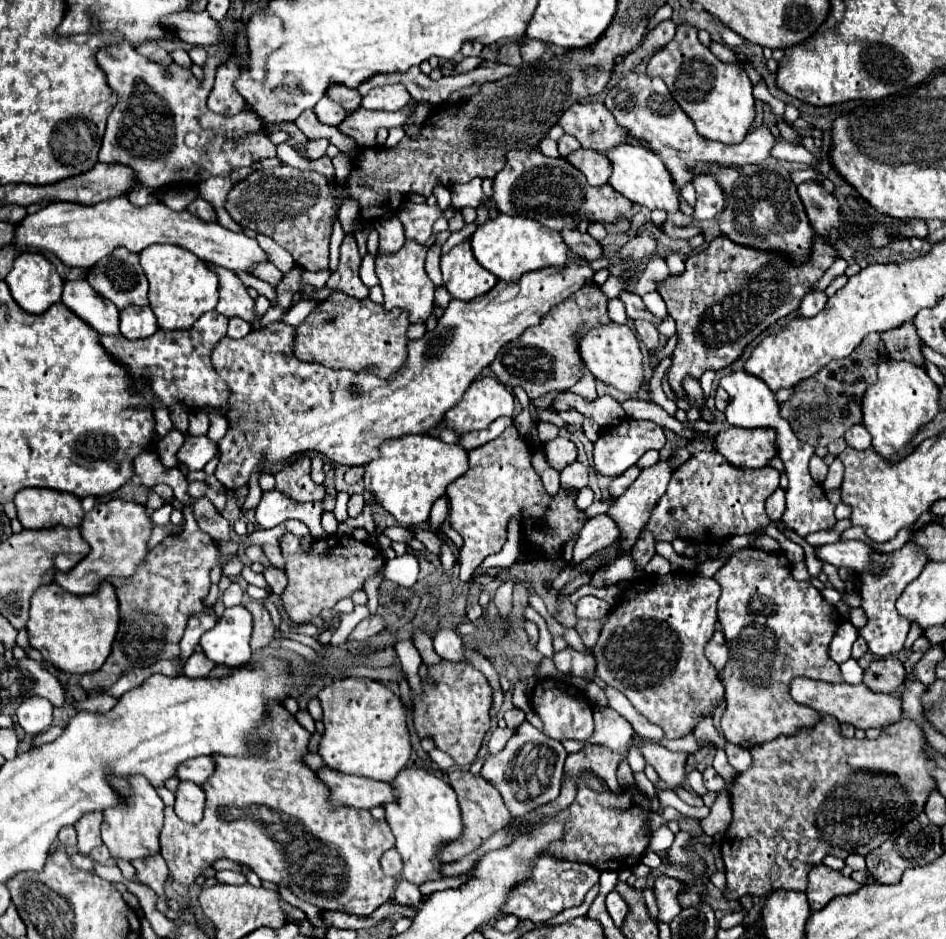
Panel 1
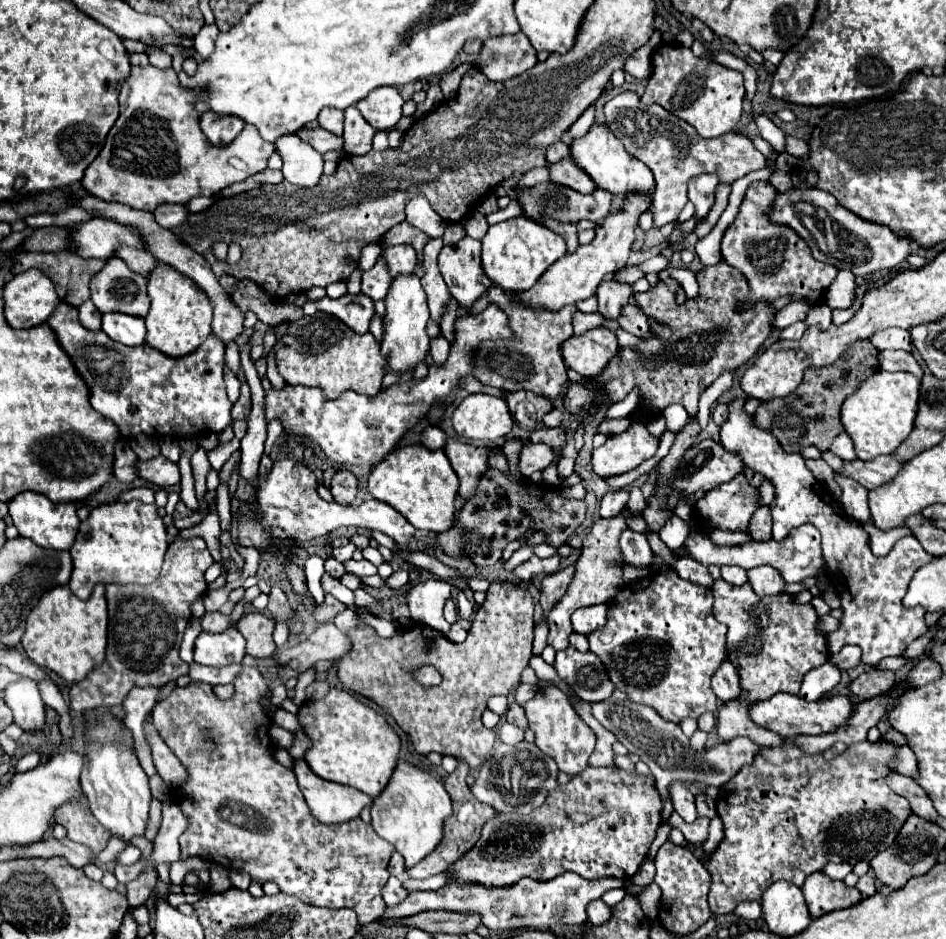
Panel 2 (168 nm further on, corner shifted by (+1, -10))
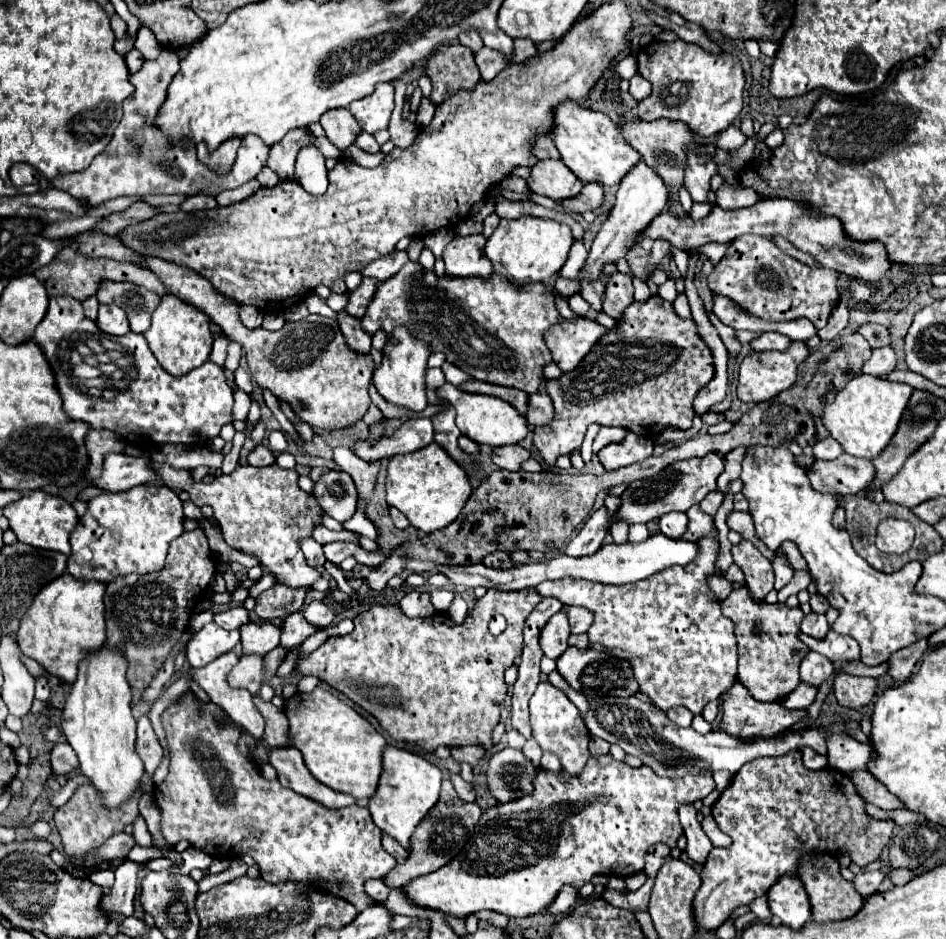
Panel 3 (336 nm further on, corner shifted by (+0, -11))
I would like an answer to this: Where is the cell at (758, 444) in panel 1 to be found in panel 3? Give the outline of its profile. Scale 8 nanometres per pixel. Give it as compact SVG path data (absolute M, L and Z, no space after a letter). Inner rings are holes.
M710 452L704 458L690 458L680 460L676 464L670 464L662 472L658 472L652 478L630 482L624 494L620 496L620 508L614 512L614 522L626 522L626 524L648 524L662 514L668 512L686 512L692 504L698 504L708 492L714 490L716 478L724 470L722 456Z

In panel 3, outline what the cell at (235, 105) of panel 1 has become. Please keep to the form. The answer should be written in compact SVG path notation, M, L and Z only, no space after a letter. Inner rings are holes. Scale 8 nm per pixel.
M240 138L236 140L226 140L226 144L220 144L212 154L208 154L208 148L204 142L198 144L198 160L206 164L212 172L224 174L230 172L234 160L236 160L236 150L240 146Z

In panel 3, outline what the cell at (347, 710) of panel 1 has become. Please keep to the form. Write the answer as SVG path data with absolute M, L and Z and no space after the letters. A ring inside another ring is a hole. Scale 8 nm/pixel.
M320 686L310 694L296 692L290 696L284 702L284 714L288 718L290 744L302 752L308 770L318 782L354 798L374 796L382 772L382 750L386 740L366 718Z

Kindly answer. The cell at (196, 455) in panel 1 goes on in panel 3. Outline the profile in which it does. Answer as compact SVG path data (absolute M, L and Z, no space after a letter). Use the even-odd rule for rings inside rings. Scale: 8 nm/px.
M108 454L102 462L102 474L92 484L106 492L124 492L140 484L158 482L160 478L150 470L150 460L132 458L126 454Z

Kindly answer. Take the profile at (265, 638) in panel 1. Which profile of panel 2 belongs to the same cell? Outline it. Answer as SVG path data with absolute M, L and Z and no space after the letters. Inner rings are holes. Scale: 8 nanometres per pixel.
M259 611L245 613L241 621L237 623L237 629L247 639L247 653L255 659L271 657L277 651L277 645L273 641L273 629L275 621Z

